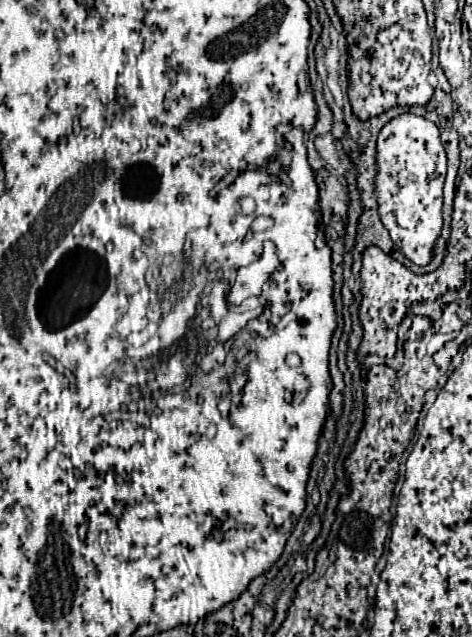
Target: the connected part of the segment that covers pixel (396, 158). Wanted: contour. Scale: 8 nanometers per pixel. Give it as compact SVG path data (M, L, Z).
M403 113L391 119L377 137L377 177L375 177L375 197L379 203L379 219L387 227L395 247L411 259L415 265L427 265L435 245L435 237L441 231L443 219L443 181L447 171L445 149L439 137L439 129L425 117Z

